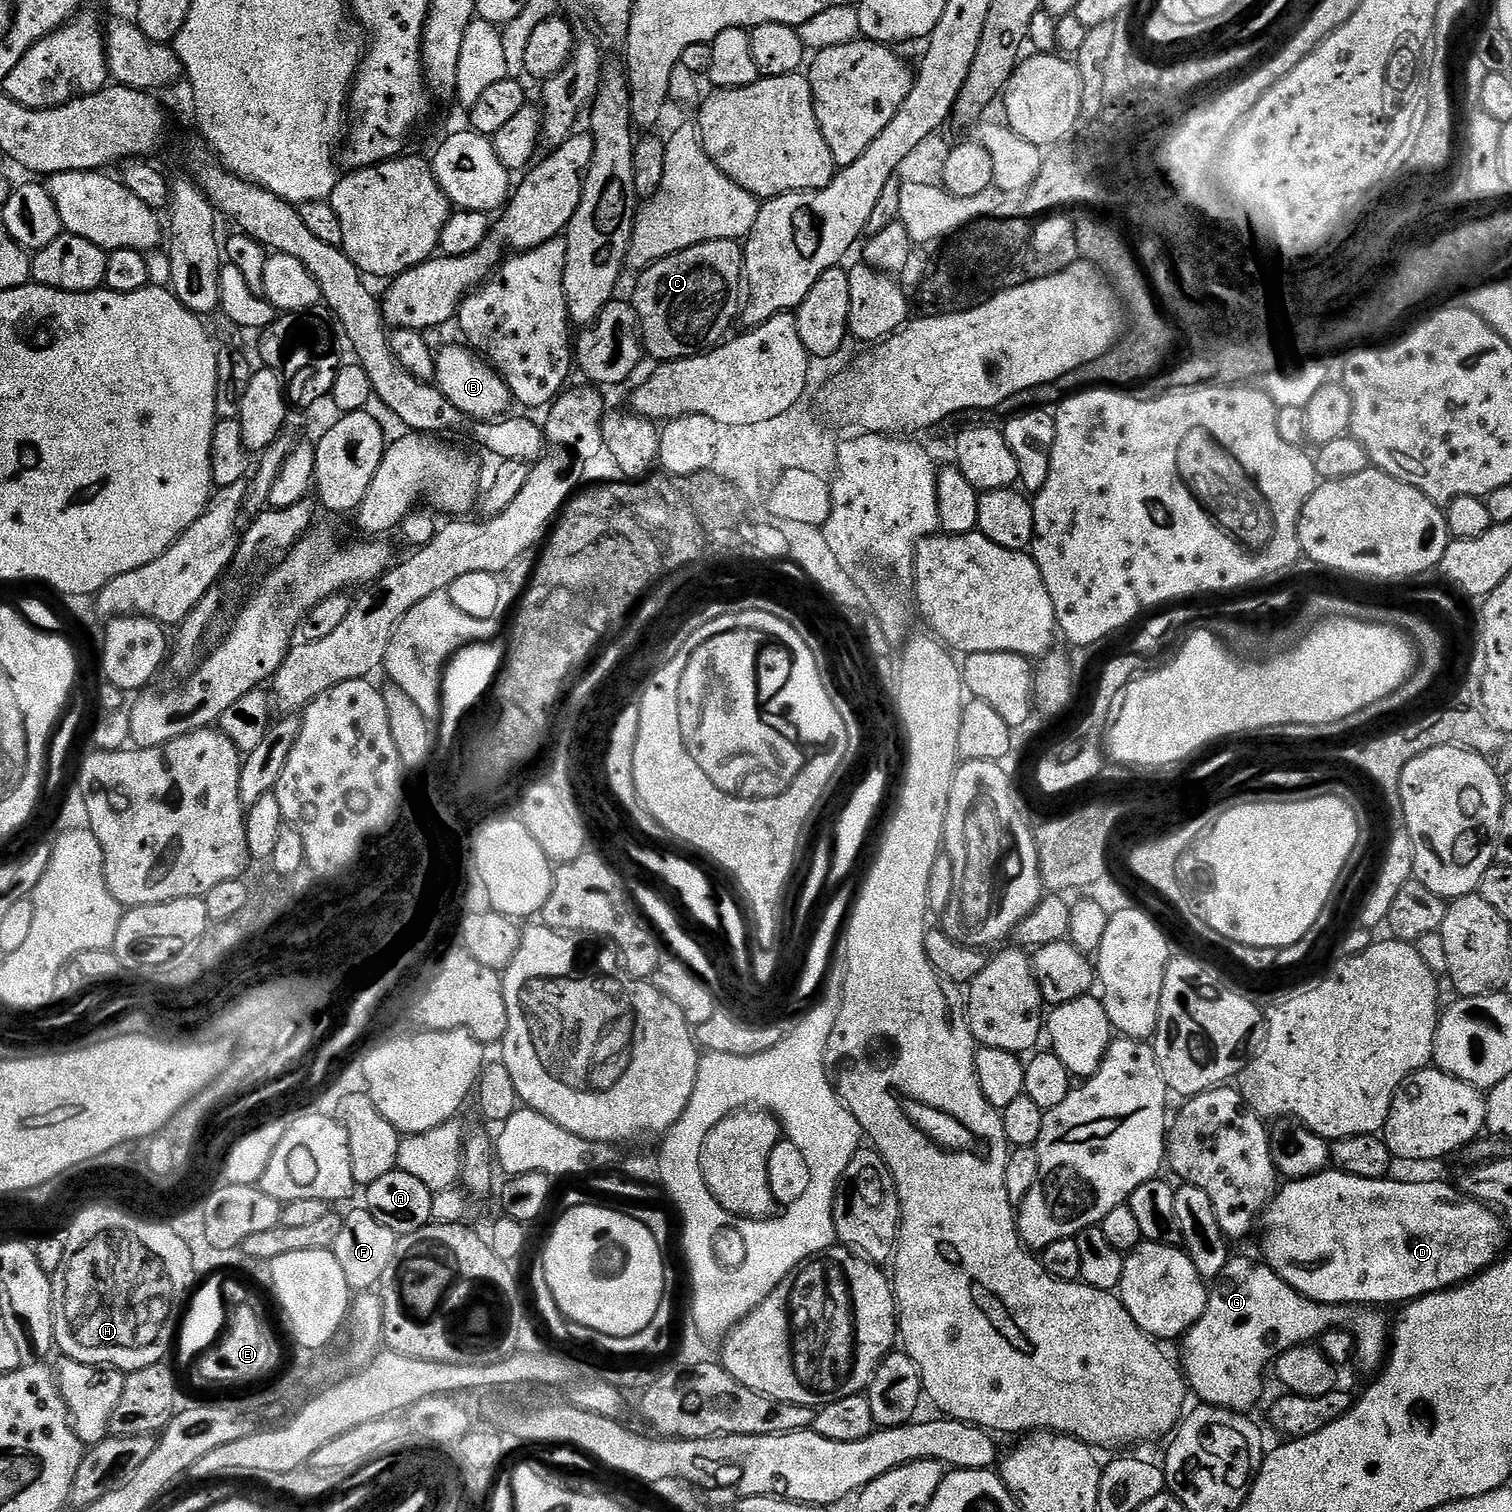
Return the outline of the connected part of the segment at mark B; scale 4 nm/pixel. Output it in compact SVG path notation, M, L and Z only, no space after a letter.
M449 344L436 352L434 383L445 398L454 402L459 412L473 420L495 420L503 417L509 411L507 408L514 404L512 391L496 373L496 369L468 346Z

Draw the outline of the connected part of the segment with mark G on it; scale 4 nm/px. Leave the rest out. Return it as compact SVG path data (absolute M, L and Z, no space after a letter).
M1244 1256L1238 1257L1237 1260L1236 1257L1229 1259L1220 1279L1211 1285L1208 1294L1208 1305L1205 1308L1205 1313L1202 1314L1202 1318L1198 1319L1198 1322L1193 1325L1188 1332L1184 1333L1182 1343L1180 1344L1184 1345L1180 1348L1180 1356L1178 1355L1179 1367L1183 1371L1191 1395L1193 1397L1197 1396L1197 1398L1200 1399L1197 1401L1203 1402L1205 1405L1214 1408L1226 1408L1229 1412L1239 1412L1241 1414L1247 1413L1249 1411L1247 1408L1252 1408L1259 1402L1260 1395L1264 1392L1264 1371L1266 1371L1267 1368L1269 1371L1270 1365L1278 1359L1283 1352L1290 1350L1291 1348L1299 1348L1307 1345L1309 1342L1315 1341L1317 1338L1323 1336L1328 1329L1339 1328L1349 1323L1347 1321L1349 1312L1347 1307L1338 1304L1319 1304L1313 1300L1307 1300L1301 1292L1291 1288L1290 1285L1288 1285L1288 1283L1285 1282L1272 1268L1269 1268L1267 1264L1261 1262L1259 1259L1256 1260L1247 1260Z

